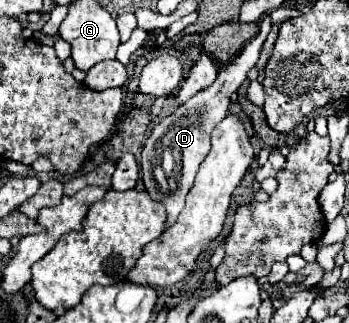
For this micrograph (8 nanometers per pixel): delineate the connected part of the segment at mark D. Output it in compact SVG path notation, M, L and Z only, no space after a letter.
M269 16L261 22L261 32L243 48L243 52L239 52L227 66L221 68L217 80L197 92L197 96L189 98L183 106L175 108L175 112L171 116L167 116L161 124L157 124L151 132L151 136L145 142L145 148L141 152L141 176L145 182L145 190L155 198L161 200L167 208L167 226L171 226L179 212L185 206L185 196L193 186L193 180L197 176L197 170L203 162L203 156L209 152L211 144L211 130L227 116L227 108L231 102L231 94L237 92L237 88L247 80L249 70L255 66L255 62L259 60L259 50L265 42L265 38L271 32L271 24L269 24Z

